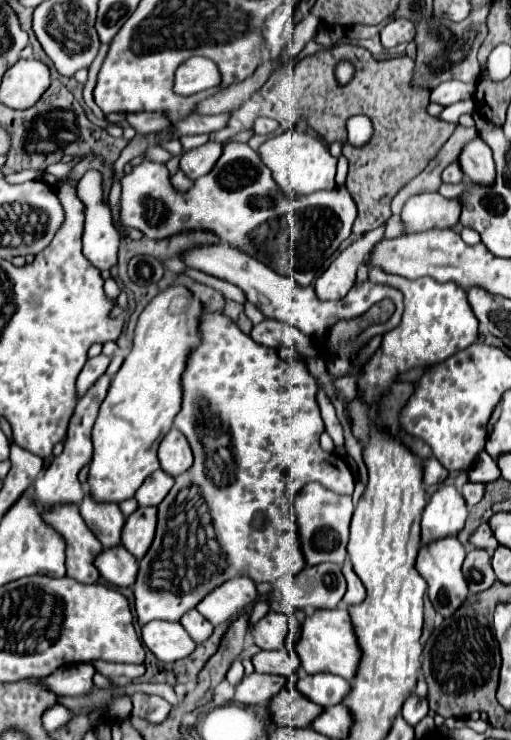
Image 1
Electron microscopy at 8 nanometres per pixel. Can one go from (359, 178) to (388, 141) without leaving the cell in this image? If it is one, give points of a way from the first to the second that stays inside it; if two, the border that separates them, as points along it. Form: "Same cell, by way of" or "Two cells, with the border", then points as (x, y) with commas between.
Same cell, by way of (366, 169)

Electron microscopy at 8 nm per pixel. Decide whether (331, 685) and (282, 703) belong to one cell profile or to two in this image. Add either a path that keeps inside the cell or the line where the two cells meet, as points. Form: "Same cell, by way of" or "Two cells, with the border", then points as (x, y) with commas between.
Two cells, with the border (289, 684), (303, 694), (304, 697), (309, 698), (311, 702), (315, 702), (316, 705), (322, 706), (324, 709)

